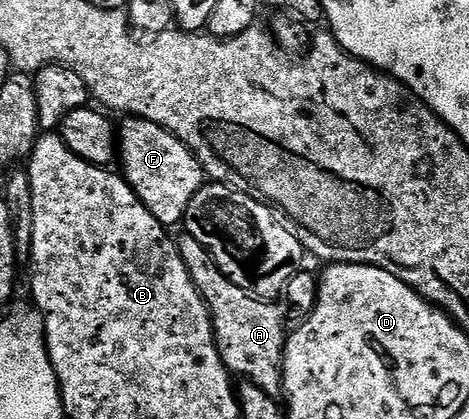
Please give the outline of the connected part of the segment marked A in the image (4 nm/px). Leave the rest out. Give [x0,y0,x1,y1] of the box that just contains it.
[178,234,286,397]

